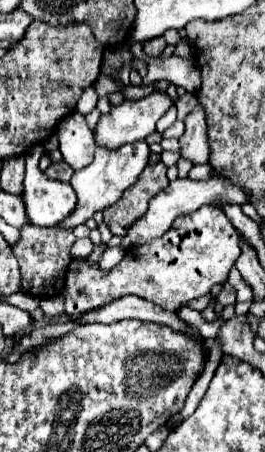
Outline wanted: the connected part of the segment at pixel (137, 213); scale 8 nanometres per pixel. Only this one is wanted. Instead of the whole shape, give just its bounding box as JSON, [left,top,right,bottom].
[103,162,169,236]

